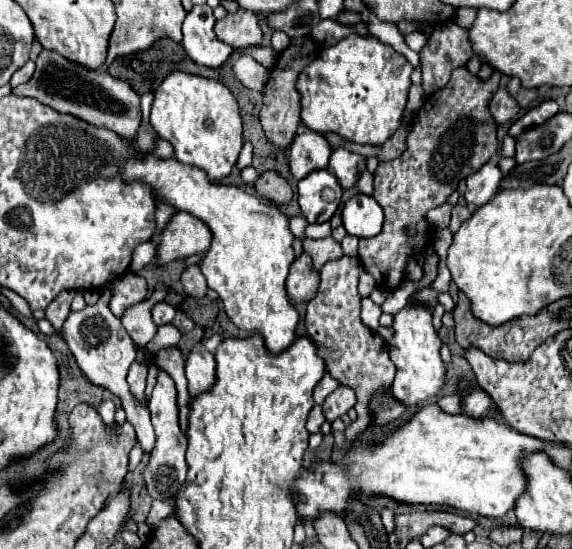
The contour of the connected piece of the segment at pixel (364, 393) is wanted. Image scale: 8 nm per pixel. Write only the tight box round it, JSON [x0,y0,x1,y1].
[305,256,395,445]

